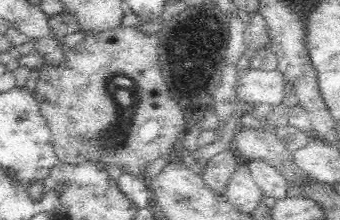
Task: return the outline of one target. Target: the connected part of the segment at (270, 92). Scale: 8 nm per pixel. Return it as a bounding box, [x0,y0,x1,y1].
[236,68,287,106]

